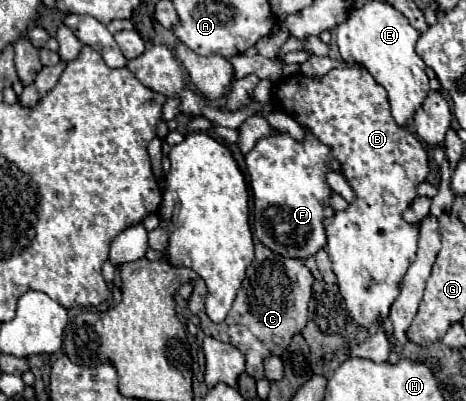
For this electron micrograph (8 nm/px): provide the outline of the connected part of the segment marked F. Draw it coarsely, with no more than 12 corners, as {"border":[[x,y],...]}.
{"border":[[307,132],[261,138],[245,156],[253,230],[273,252],[325,248],[339,170]]}

